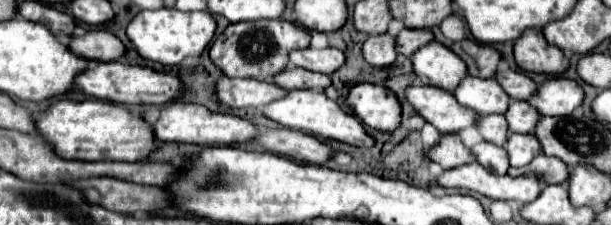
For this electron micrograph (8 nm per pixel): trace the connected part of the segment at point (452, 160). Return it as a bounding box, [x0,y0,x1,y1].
[424,133,474,169]

